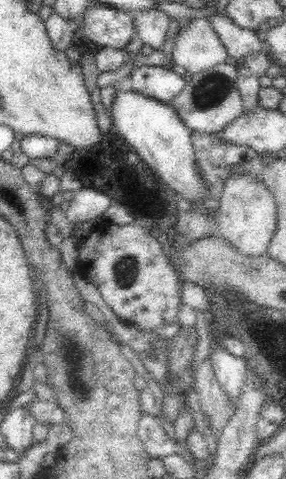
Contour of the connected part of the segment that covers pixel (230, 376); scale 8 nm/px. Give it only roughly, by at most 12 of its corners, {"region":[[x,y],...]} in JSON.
{"region":[[222,345],[209,349],[222,390],[237,406],[246,376],[246,357]]}

